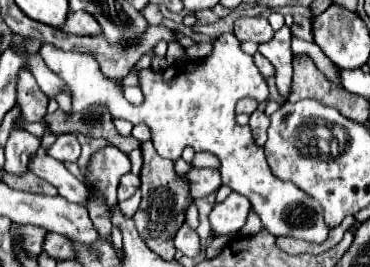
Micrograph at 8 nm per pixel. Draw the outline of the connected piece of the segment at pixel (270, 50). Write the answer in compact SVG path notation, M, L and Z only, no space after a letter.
M283 26L281 30L275 32L275 36L261 44L259 46L259 52L275 66L277 74L275 74L275 80L277 80L277 88L279 88L279 94L281 96L289 96L289 82L291 82L291 58L293 58L293 52L291 52L291 28L289 26Z

